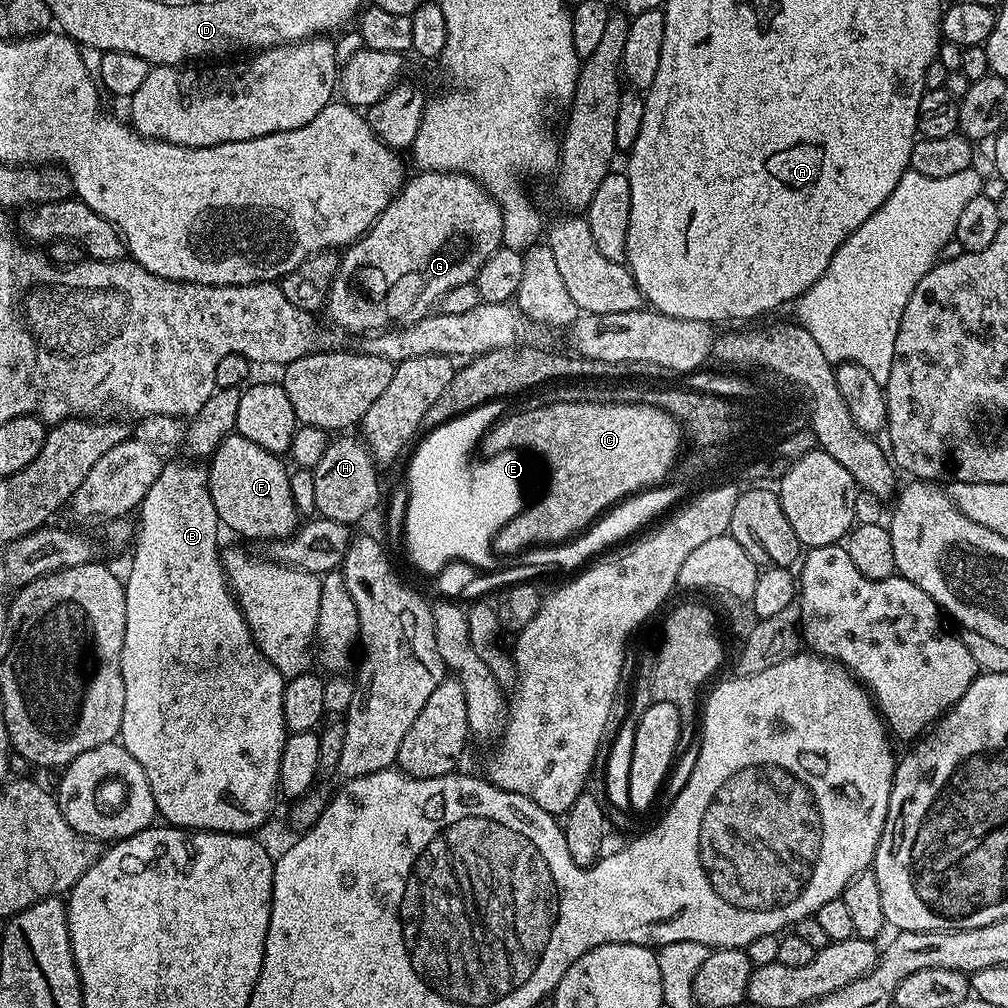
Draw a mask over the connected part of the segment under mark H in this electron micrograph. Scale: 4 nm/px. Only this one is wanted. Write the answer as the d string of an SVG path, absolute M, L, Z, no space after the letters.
M340 434L329 443L318 466L311 469L314 478L314 506L325 520L356 526L363 516L368 516L380 500L380 476L378 465L372 458L363 439L356 440L352 434Z

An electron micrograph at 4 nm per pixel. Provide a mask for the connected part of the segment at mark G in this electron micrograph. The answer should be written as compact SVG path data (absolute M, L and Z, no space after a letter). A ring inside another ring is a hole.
M420 172L396 193L369 232L343 249L340 268L328 292L326 313L337 324L333 325L345 333L375 334L393 326L418 322L429 315L454 286L475 281L490 254L502 247L503 229L500 204L483 184L461 172Z

